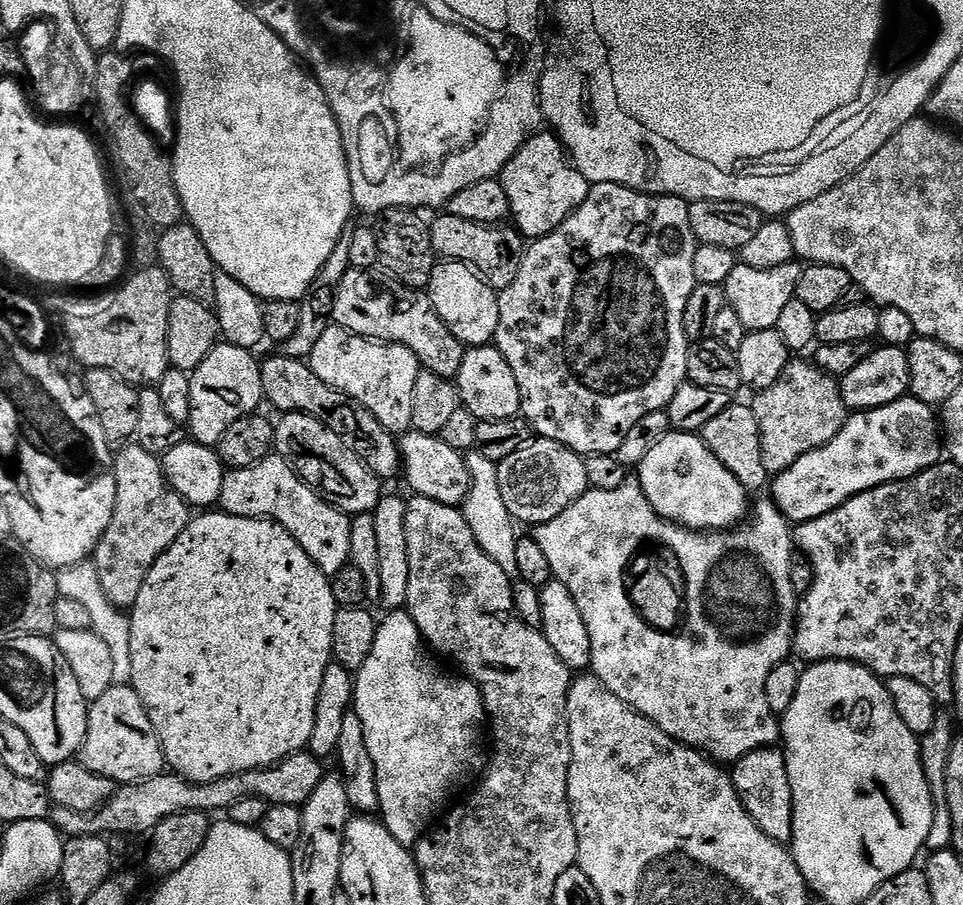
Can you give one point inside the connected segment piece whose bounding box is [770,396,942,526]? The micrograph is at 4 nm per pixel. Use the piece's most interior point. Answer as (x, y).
(885, 445)

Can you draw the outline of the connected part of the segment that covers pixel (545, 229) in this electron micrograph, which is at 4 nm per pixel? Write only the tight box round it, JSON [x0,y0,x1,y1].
[503,131,588,238]

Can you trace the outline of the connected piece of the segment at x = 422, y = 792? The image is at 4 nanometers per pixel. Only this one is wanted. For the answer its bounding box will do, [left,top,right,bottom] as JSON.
[354,610,480,846]

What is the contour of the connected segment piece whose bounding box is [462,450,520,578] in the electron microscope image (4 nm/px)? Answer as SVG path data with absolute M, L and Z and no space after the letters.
M476 450L467 457L467 462L472 485L470 494L464 499L462 505L466 522L470 526L470 530L474 530L476 541L482 546L484 553L490 558L494 558L494 562L498 562L498 566L502 566L502 570L509 578L519 577L518 554L516 553L517 525L506 510L506 502L502 502L502 490L498 490L497 461L487 460L483 451Z

